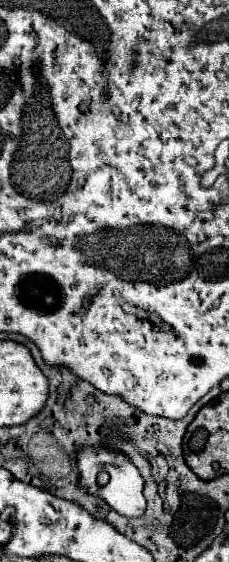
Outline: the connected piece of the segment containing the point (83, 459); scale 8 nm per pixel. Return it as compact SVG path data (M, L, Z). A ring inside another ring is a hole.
M85 447L85 449L79 449L79 455L77 455L77 461L79 461L79 471L81 471L81 485L89 489L89 493L101 497L103 501L107 501L117 513L121 515L127 515L127 517L141 517L143 511L145 511L145 497L143 497L143 477L141 473L133 467L131 461L127 461L121 453L117 451L109 451L109 449L95 449L95 447ZM101 471L107 471L111 475L111 481L109 481L109 475L107 473L101 473ZM99 485L105 485L105 487L99 487Z

